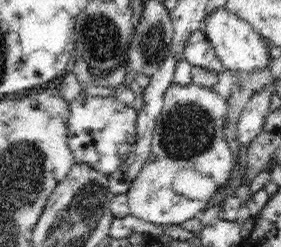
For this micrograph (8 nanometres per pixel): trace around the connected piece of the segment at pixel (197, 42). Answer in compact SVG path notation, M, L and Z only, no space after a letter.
M199 29L191 33L182 47L182 57L192 66L207 68L214 72L225 70L222 61L209 45L204 33Z

